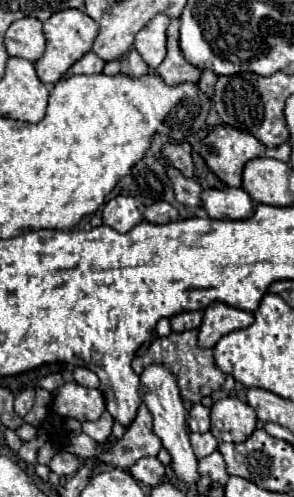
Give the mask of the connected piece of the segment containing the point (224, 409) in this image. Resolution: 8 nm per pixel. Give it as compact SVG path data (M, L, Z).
M225 397L211 407L211 433L217 441L241 443L257 429L257 415L251 405L237 397Z

